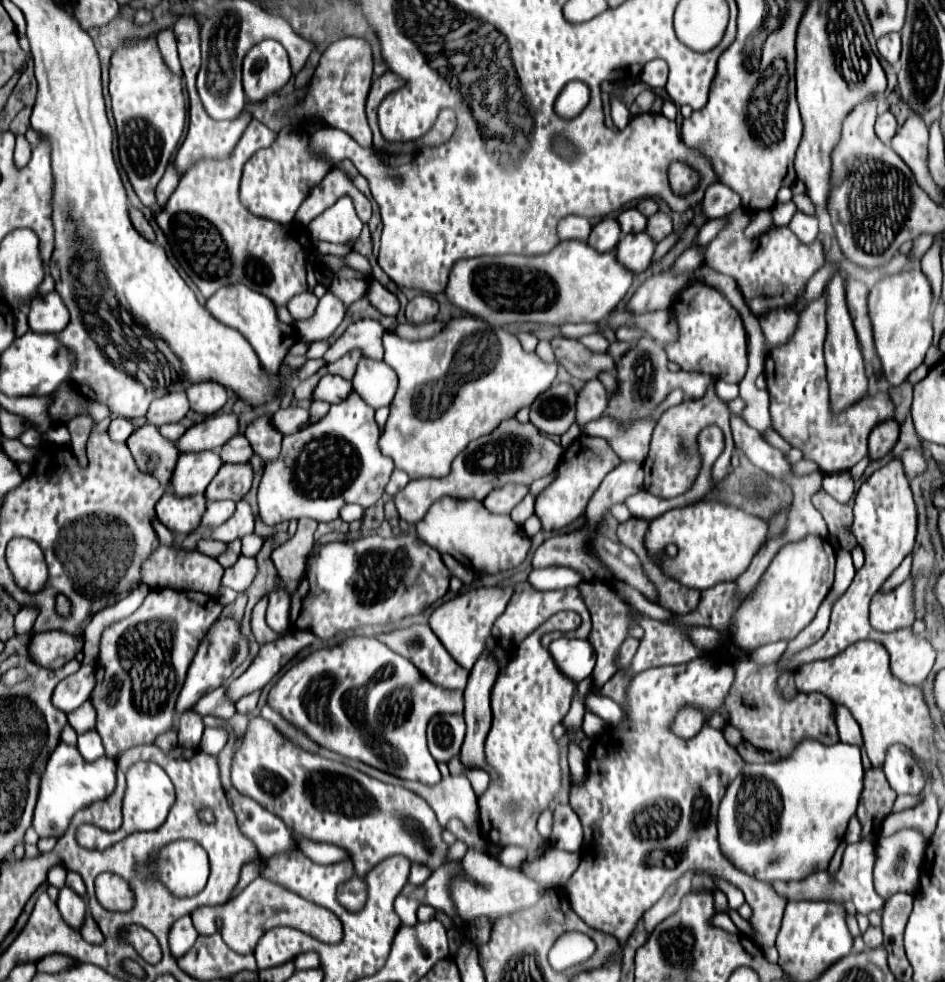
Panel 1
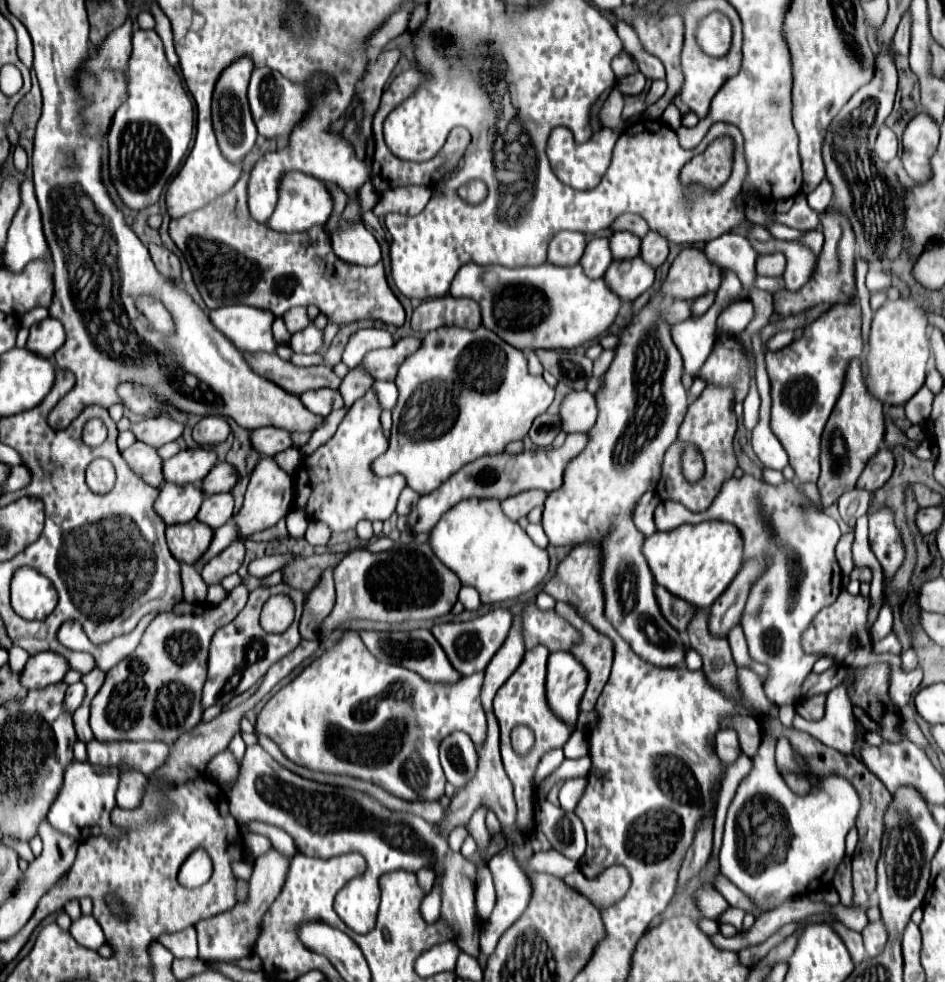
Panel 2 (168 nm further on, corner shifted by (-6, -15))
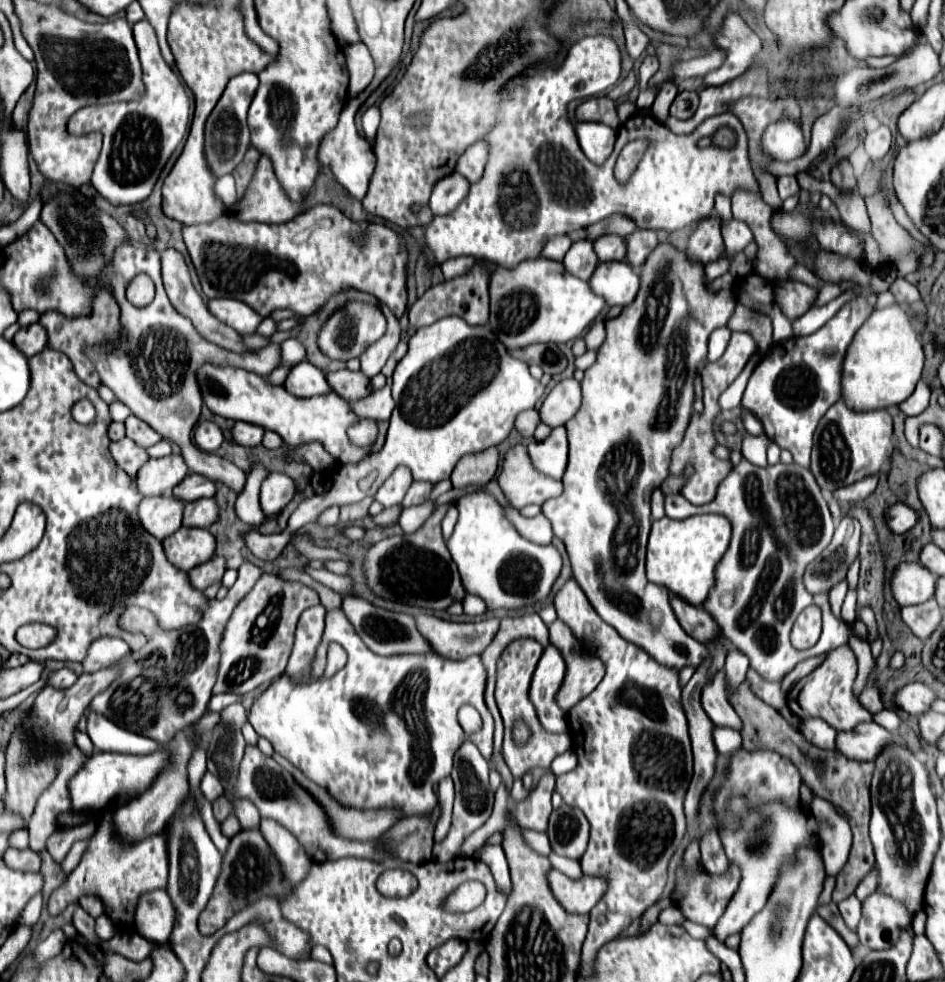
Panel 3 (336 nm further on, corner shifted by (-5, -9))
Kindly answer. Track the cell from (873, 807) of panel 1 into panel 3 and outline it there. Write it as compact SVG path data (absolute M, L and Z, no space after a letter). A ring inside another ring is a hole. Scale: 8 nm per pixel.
M747 681L735 689L727 687L727 695L729 695L733 709L743 719L741 735L743 735L743 747L747 751L767 749L767 751L775 751L775 753L789 757L799 767L799 773L801 773L805 785L815 795L841 805L845 809L845 813L849 815L849 825L853 831L853 847L851 847L847 865L837 875L833 901L839 903L839 901L851 897L855 893L857 885L863 881L863 877L867 877L871 873L871 869L875 867L873 847L871 847L871 839L869 839L869 817L871 817L871 795L869 793L871 793L871 777L873 777L875 765L853 761L853 759L843 757L843 753L839 753L839 751L823 751L817 745L811 745L803 737L803 733L799 729L795 729L777 709L759 701L759 697L755 697L751 693L751 687Z

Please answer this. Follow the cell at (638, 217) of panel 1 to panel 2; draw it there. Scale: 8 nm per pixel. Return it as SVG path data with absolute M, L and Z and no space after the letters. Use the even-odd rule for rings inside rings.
M616 231L610 237L610 251L614 259L634 259L640 255L640 239L626 231Z

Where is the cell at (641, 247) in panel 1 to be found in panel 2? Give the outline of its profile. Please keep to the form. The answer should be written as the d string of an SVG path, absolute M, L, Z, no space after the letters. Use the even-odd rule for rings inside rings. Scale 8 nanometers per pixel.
M640 257L612 261L608 271L604 273L604 281L612 291L616 291L616 295L622 301L634 301L652 287L654 269L646 267L646 263Z

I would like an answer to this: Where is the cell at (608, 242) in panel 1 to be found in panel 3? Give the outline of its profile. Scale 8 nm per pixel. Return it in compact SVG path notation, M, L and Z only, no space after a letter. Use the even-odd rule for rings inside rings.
M581 239L577 243L571 245L571 249L567 251L563 265L569 273L577 275L583 281L589 281L595 267L599 265L599 259L595 257L595 249L593 249L593 241Z

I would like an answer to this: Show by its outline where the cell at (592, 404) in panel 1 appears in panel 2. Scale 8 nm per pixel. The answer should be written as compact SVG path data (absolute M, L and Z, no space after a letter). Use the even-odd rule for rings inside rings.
M570 391L560 403L560 425L566 433L586 433L596 423L596 399L588 391Z

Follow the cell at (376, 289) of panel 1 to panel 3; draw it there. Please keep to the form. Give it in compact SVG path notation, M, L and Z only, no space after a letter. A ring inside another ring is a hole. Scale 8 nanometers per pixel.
M315 205L313 209L301 213L289 223L281 225L265 225L255 221L239 221L235 213L223 213L217 221L199 223L199 225L183 225L181 229L191 261L201 279L203 293L209 299L229 297L237 301L245 301L253 307L261 317L269 317L269 313L277 309L291 309L301 317L309 317L317 313L333 295L343 293L347 289L357 289L363 293L371 293L377 301L385 303L395 317L401 317L407 307L407 289L405 289L405 241L385 225L375 223L355 223L347 219L333 205ZM359 227L367 229L371 235L365 245L355 245L349 233L357 233Z

